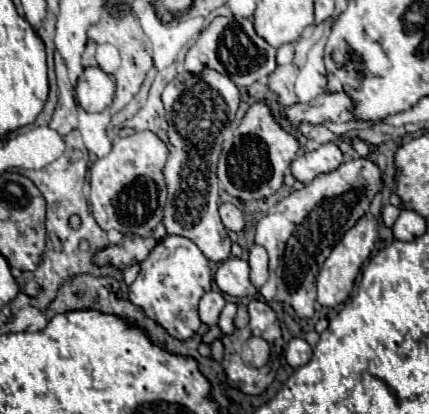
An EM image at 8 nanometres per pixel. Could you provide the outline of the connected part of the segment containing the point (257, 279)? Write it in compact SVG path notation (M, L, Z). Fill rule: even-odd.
M250 252L250 254L252 254L248 260L250 262L250 282L256 288L260 288L268 280L268 256L266 256L266 252L264 252L264 256L256 254L256 252Z

